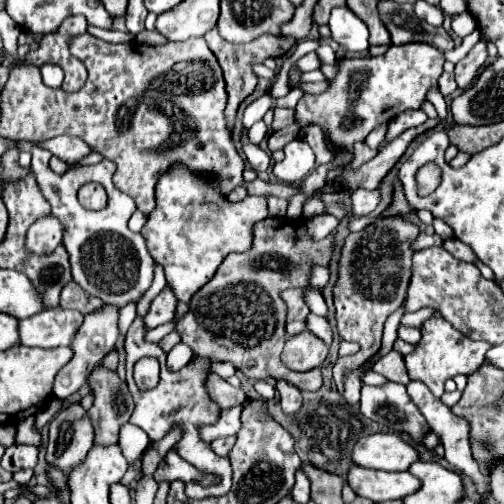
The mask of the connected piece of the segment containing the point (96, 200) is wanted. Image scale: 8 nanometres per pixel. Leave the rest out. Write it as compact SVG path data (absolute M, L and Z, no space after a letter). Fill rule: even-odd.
M90 182L90 184L84 184L80 190L78 190L78 200L84 208L88 210L102 210L106 208L108 204L108 196L106 196L106 190L102 184L96 184L96 182Z

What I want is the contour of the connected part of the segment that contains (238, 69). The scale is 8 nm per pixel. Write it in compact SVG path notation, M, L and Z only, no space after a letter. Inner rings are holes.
M214 28L212 32L206 32L204 40L208 42L210 50L216 54L222 70L224 70L224 80L226 80L226 92L228 92L228 104L226 104L226 120L228 120L228 128L230 132L234 130L234 122L236 122L236 112L238 112L238 106L244 102L246 96L250 96L256 88L256 74L252 70L254 64L262 64L266 58L276 58L280 52L288 52L292 46L294 46L294 38L288 38L288 36L260 36L258 40L250 42L250 44L230 44L226 42L218 30Z

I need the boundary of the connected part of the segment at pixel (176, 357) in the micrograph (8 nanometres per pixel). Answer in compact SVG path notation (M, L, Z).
M180 342L180 344L176 344L176 346L168 352L168 368L170 368L172 372L176 372L176 370L184 368L192 358L194 358L192 348L188 348L188 344Z

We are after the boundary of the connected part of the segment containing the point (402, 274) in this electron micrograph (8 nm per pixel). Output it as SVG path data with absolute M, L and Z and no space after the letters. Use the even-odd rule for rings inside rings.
M380 216L376 218L372 224L368 224L364 230L356 232L356 234L348 234L344 246L342 246L342 256L338 262L338 280L334 284L334 306L336 306L336 328L338 334L342 336L342 340L348 342L358 342L360 344L360 352L350 356L350 358L340 358L334 366L334 382L338 386L338 390L342 392L342 380L344 380L344 372L354 370L356 366L360 366L364 360L368 360L374 352L380 350L382 346L382 328L386 318L396 312L404 300L406 300L406 290L412 278L412 242L420 236L420 228L416 224L412 224L408 218L404 216Z

